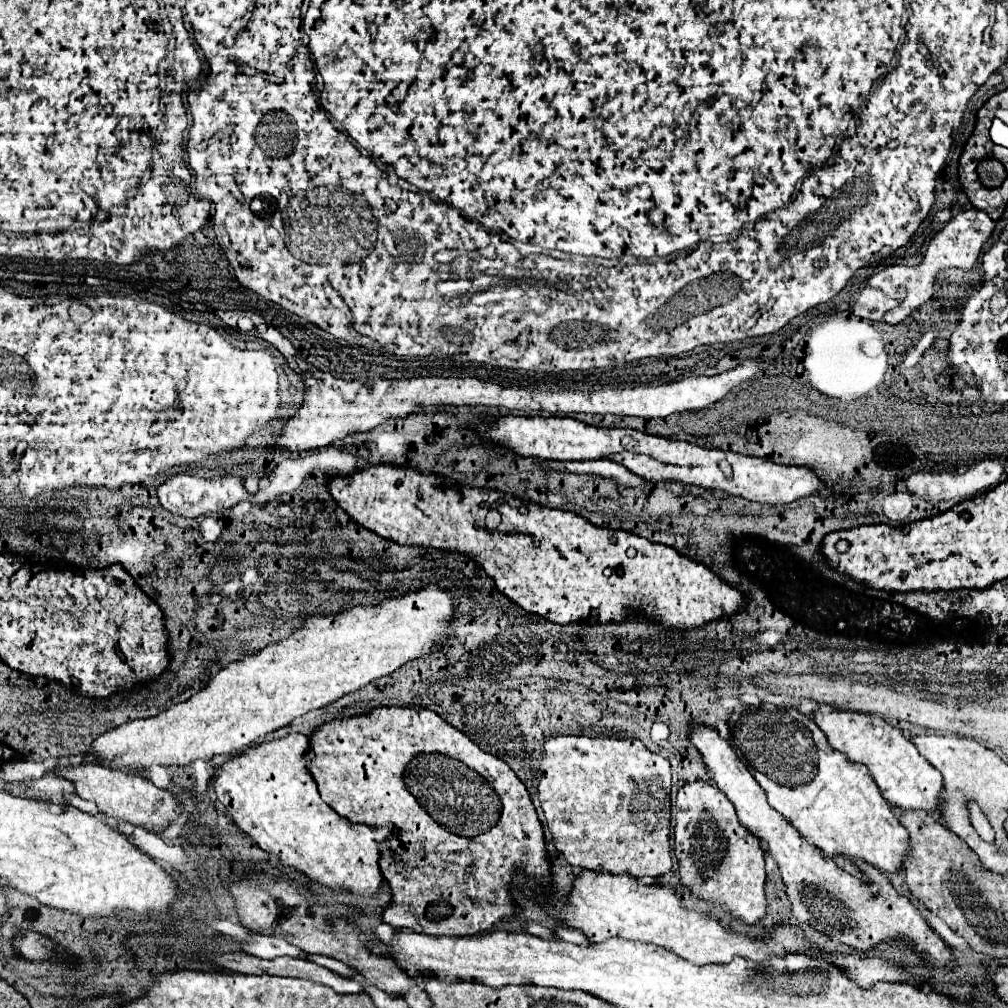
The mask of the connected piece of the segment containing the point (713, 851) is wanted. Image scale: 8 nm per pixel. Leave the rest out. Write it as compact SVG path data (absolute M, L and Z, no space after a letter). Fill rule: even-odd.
M695 780L685 782L677 792L677 812L675 812L675 854L679 858L679 874L681 884L689 886L695 898L701 898L709 908L715 904L723 904L727 912L743 918L747 924L757 922L765 916L765 862L763 850L759 846L759 838L751 834L745 826L739 824L733 804L713 786L711 782Z

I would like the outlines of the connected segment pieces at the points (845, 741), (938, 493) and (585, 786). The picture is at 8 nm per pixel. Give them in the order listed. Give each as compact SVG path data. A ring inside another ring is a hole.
M815 710L815 724L825 732L831 748L841 750L851 762L861 762L869 768L881 796L903 810L927 810L937 814L937 798L941 794L941 774L919 754L909 738L889 726L883 718L851 712L851 710Z
M981 460L971 466L967 474L931 474L931 472L915 472L907 478L907 490L913 496L919 496L929 502L941 500L967 500L999 482L1005 466L999 460Z
M555 736L549 738L543 746L543 760L539 764L539 778L537 778L537 790L539 790L539 800L541 808L545 812L549 832L553 836L557 852L563 854L563 858L571 866L581 866L587 870L605 870L611 874L621 874L621 872L631 872L637 878L657 878L663 876L665 872L671 870L673 860L671 860L671 844L669 844L669 826L671 826L671 766L669 760L661 758L659 754L653 754L643 746L643 742L635 738L587 738L587 736Z

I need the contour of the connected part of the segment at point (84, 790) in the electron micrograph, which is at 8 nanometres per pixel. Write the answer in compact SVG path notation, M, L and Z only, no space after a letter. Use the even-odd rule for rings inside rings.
M73 764L73 766L59 766L55 770L59 776L67 778L75 786L75 794L81 796L83 800L91 800L97 804L97 808L117 820L125 820L131 824L153 824L153 826L169 826L169 822L177 820L179 814L175 812L177 800L173 794L167 790L161 790L153 786L153 782L131 774L123 772L117 768L101 766L101 764Z

